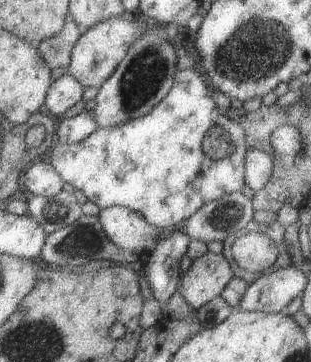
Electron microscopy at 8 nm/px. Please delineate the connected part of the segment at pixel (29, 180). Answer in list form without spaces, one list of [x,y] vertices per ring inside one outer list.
[[[36,162],[25,172],[25,187],[36,196],[54,197],[64,189],[64,182],[52,162]]]

